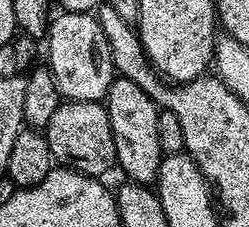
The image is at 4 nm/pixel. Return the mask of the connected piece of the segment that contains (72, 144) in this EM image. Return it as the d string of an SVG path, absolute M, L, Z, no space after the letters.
M64 101L56 113L52 113L44 134L55 164L95 177L105 176L105 171L115 166L116 145L112 141L112 121L102 103Z

